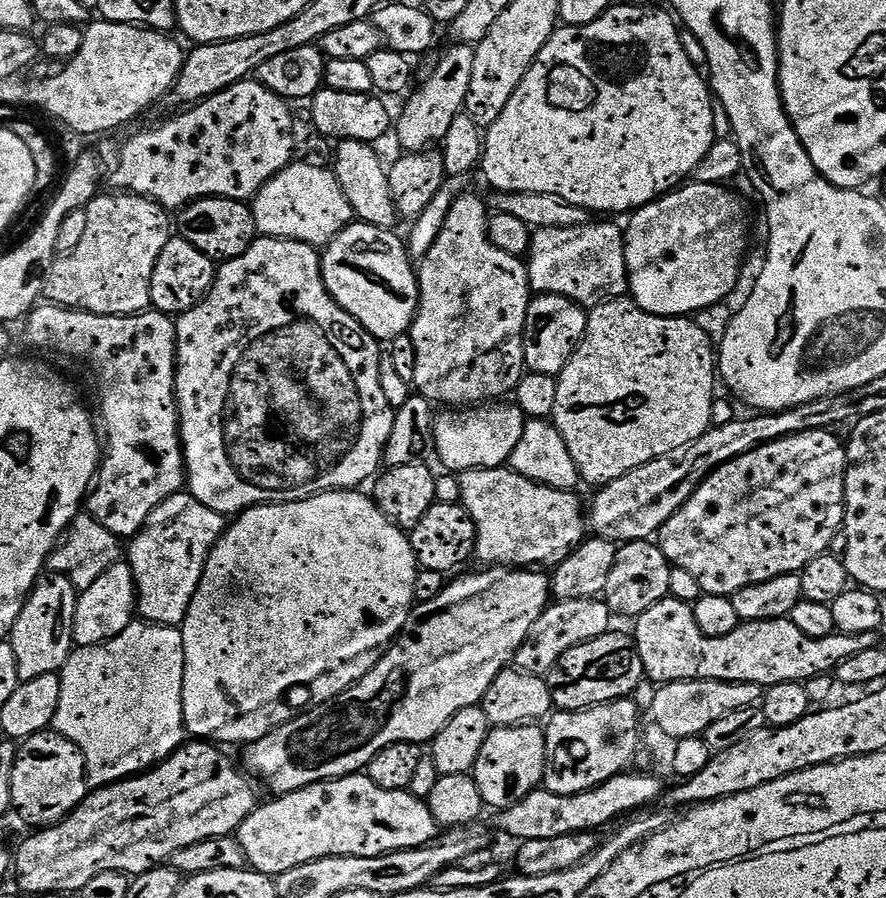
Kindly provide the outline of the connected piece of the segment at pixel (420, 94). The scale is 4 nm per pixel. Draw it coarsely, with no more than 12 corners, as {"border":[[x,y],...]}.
{"border":[[471,43],[452,46],[407,98],[396,132],[416,154],[467,103]]}

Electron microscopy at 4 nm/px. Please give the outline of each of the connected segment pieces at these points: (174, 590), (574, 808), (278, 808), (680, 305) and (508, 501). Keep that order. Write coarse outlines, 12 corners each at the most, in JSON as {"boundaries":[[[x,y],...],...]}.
{"boundaries":[[[168,496],[131,537],[141,621],[176,626],[226,527]],[[619,774],[575,796],[525,791],[501,811],[516,842],[600,830],[660,794]],[[366,774],[261,803],[235,829],[255,871],[374,858],[441,835]],[[685,183],[631,213],[630,299],[689,317],[736,288],[744,204]],[[511,467],[461,471],[475,559],[527,569],[568,555],[572,490]]]}

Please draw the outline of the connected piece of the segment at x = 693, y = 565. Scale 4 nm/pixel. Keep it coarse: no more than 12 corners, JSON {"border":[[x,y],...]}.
{"border":[[815,430],[725,460],[658,551],[731,598],[829,551],[847,447]]}

